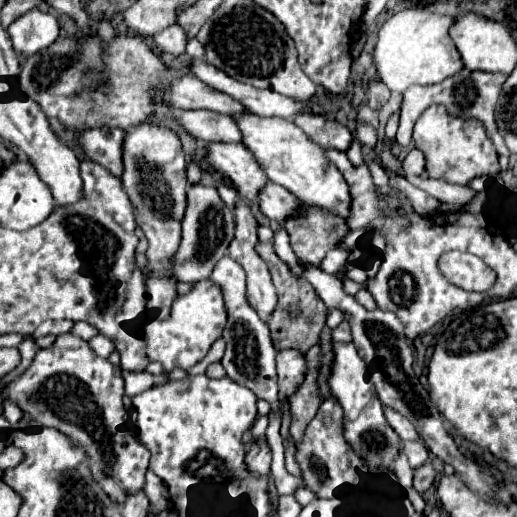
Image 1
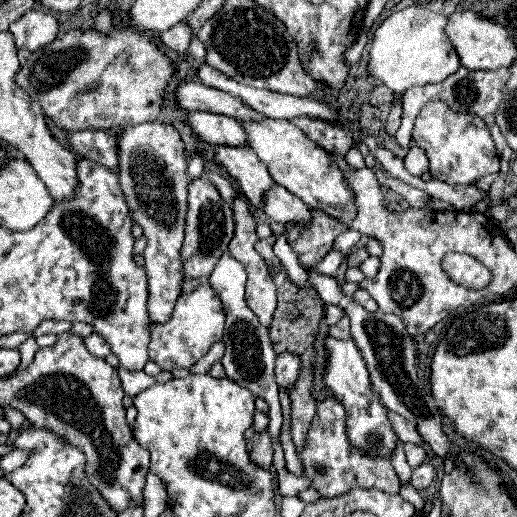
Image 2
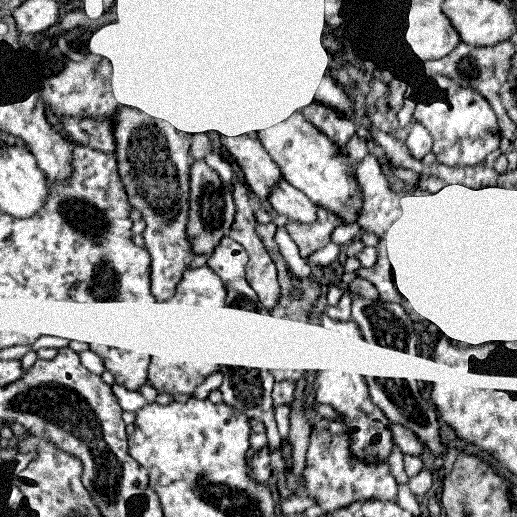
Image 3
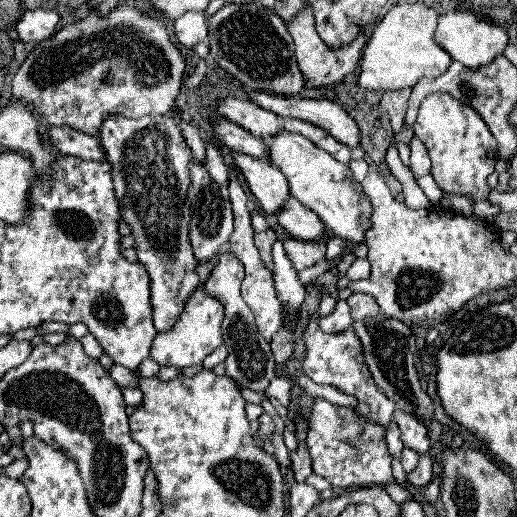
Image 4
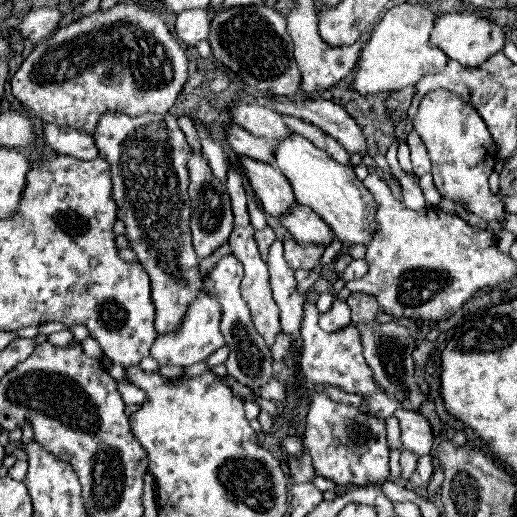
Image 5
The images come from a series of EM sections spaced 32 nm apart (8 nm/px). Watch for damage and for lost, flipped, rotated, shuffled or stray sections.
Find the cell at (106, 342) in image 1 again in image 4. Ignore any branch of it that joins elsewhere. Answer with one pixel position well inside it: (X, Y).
(92, 347)

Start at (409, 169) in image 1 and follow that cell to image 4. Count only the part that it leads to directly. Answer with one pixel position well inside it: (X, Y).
(420, 165)

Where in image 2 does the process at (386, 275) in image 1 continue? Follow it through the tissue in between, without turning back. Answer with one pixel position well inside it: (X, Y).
(411, 283)

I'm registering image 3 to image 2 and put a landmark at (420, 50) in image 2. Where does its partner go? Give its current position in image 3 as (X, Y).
(422, 26)

